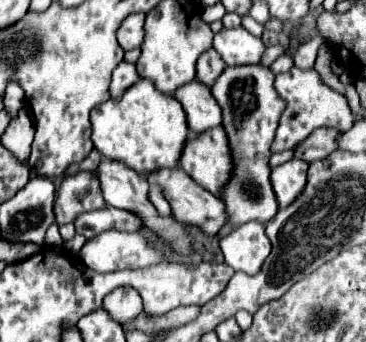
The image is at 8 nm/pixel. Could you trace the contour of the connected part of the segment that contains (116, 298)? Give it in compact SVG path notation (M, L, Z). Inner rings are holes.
M121 286L121 288L115 288L113 292L109 292L104 297L102 305L111 314L111 318L119 324L129 322L143 312L139 292L129 286Z

